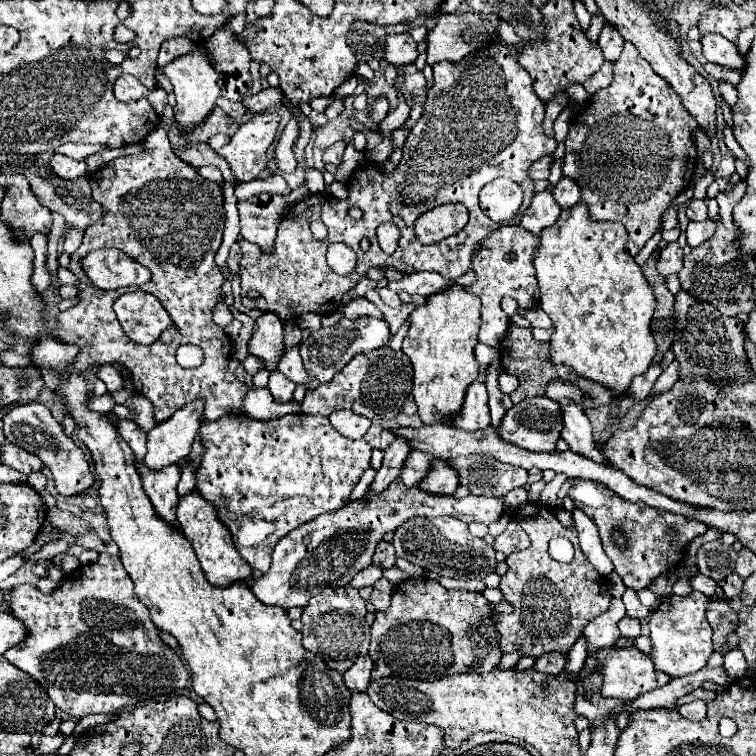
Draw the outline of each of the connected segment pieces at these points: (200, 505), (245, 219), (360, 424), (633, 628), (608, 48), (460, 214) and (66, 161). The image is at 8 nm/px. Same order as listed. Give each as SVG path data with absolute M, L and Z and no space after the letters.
M197 490L181 496L177 506L177 522L187 536L187 540L193 544L195 554L201 562L201 568L205 572L205 578L215 586L227 586L235 580L249 580L251 578L251 566L243 562L241 554L235 550L235 544L231 540L231 534L227 532L227 526L219 520L217 508L209 504Z
M307 186L293 190L289 196L273 196L273 194L257 194L245 202L239 202L241 216L241 236L247 242L261 246L263 252L271 252L277 226L283 220L287 208L299 202L307 194Z
M339 410L339 412L333 412L329 416L333 428L337 432L341 432L343 436L347 438L363 438L363 434L367 432L367 428L371 426L369 418L363 418L355 412L347 412L347 410Z
M627 615L618 622L618 627L621 635L626 637L636 638L641 632L640 621Z
M607 22L599 34L599 46L605 54L605 60L617 60L619 58L619 52L623 50L623 38L619 36L617 28Z
M463 204L437 206L415 220L415 236L421 244L431 245L459 232L468 219L468 210Z
M53 154L53 158L49 160L49 166L51 166L53 174L59 176L61 180L77 180L79 176L87 174L85 162L77 162L67 156L59 156L59 154Z

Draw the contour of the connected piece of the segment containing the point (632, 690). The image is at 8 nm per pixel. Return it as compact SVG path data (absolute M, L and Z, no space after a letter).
M607 646L607 648L601 648L601 650L589 654L585 660L585 666L581 668L581 672L575 678L585 680L591 672L597 672L603 678L603 688L601 688L603 696L619 698L619 700L635 700L643 692L649 692L649 690L659 688L669 682L667 674L661 674L659 670L655 670L655 666L651 664L651 656L639 652L635 646L629 646L629 648Z

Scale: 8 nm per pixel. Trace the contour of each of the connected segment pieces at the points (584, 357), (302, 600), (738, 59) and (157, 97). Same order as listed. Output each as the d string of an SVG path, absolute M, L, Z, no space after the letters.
M579 202L575 208L561 210L559 220L553 226L543 228L533 256L541 290L541 310L545 310L555 324L555 334L551 336L551 360L569 364L579 376L615 390L619 398L629 390L633 376L643 374L649 368L657 352L649 328L655 296L635 258L625 252L625 244L627 230L623 224L593 220L589 208Z
M393 480L383 492L367 492L367 496L351 500L347 506L325 512L315 520L289 532L273 552L273 564L267 574L253 582L253 594L269 606L307 606L309 598L325 588L347 586L357 572L371 566L371 556L385 532L395 532L401 524L415 516L453 516L461 522L495 522L503 512L503 498L473 496L437 496L421 488L407 488L401 480Z
M705 34L703 40L703 56L709 62L743 70L743 56L737 52L737 46L719 34Z
M155 86L153 90L147 90L147 100L161 114L163 112L163 106L167 104L167 92L161 86Z

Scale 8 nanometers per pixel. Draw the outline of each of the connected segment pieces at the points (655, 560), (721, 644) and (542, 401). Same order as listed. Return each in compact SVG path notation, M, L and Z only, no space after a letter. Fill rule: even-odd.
M575 478L575 484L571 486L569 496L573 498L575 506L581 508L597 524L605 554L613 562L615 572L623 578L625 586L633 588L633 590L643 590L645 586L651 584L653 578L677 570L677 566L683 558L685 546L695 536L699 536L707 530L707 526L703 522L687 520L679 514L651 508L647 504L631 504L627 500L619 500L619 496L615 496L615 492L611 492L607 486L595 484L591 480ZM615 528L623 528L623 534L627 536L627 540L631 540L631 548L621 550L621 548L615 548L615 544L611 544L611 532ZM671 528L677 532L675 536L667 534Z
M713 596L707 608L707 620L715 628L715 650L727 652L725 636L737 628L737 610L731 610L725 602Z
M535 396L535 398L527 398L523 402L515 404L513 408L509 408L501 420L501 426L497 428L497 434L501 440L511 442L525 450L553 452L555 442L559 440L561 428L563 428L563 424L561 424L561 416L559 416L559 404L545 396Z

